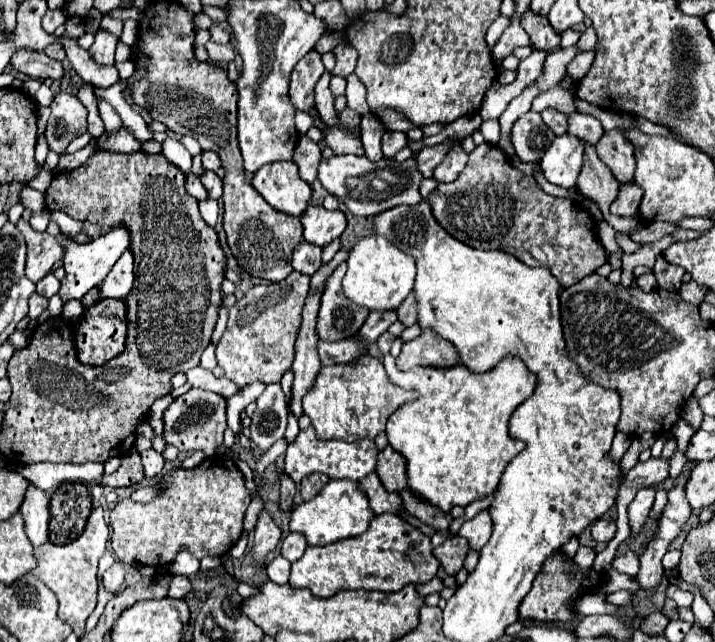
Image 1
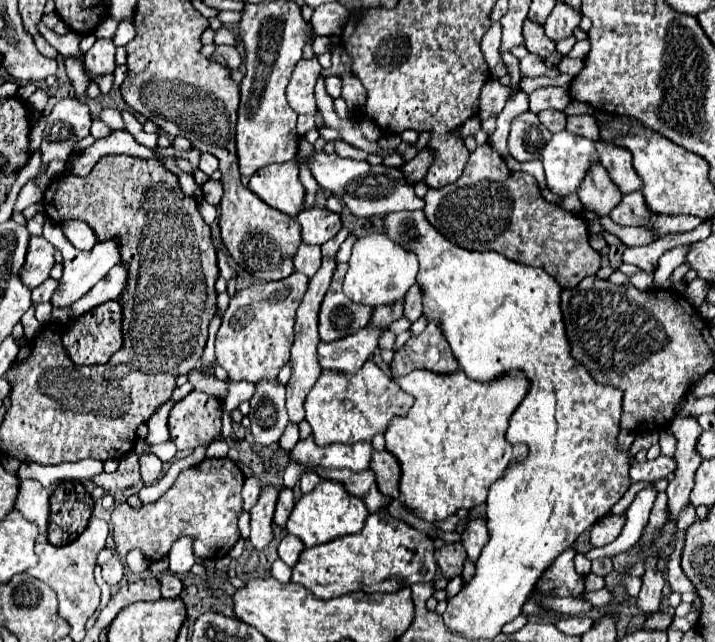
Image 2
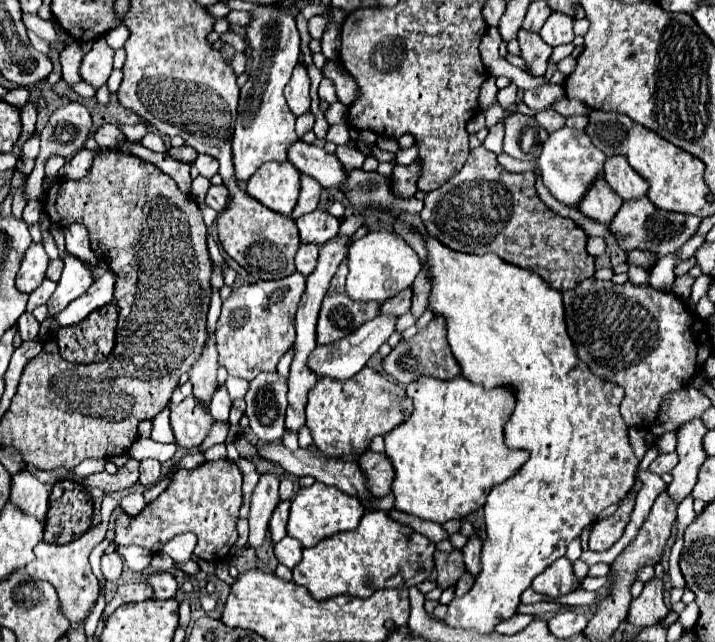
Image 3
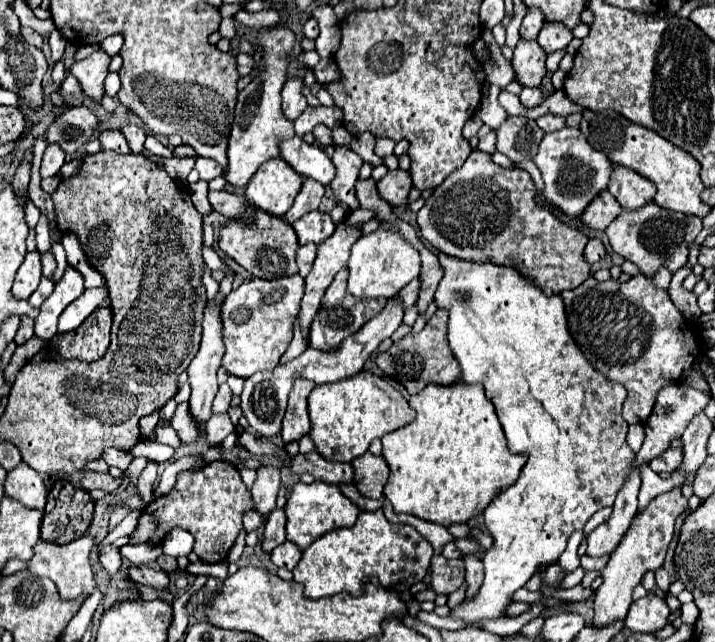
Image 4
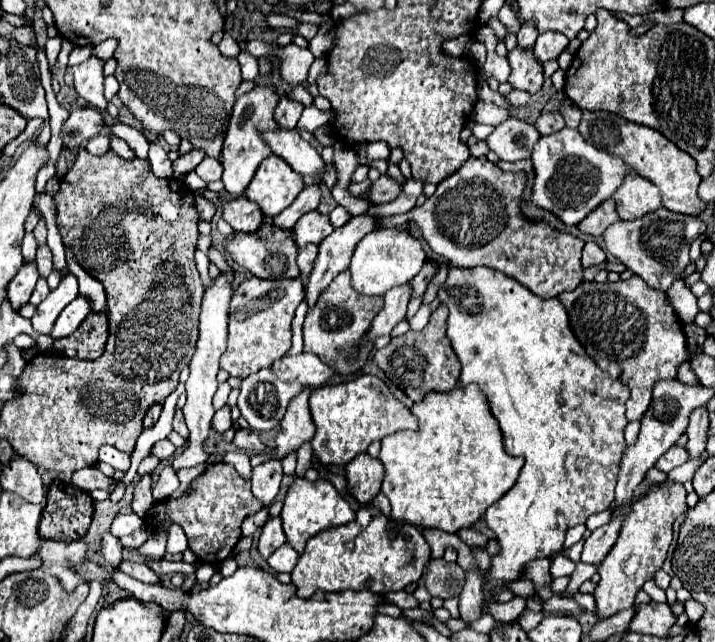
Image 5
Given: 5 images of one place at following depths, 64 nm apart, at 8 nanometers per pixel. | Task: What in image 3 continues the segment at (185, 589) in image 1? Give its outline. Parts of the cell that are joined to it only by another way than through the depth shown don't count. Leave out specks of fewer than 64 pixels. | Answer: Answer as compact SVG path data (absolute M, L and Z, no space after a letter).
M160 572L160 574L152 574L148 578L148 582L152 582L152 588L156 592L156 598L174 598L176 590L178 590L178 582L170 572Z

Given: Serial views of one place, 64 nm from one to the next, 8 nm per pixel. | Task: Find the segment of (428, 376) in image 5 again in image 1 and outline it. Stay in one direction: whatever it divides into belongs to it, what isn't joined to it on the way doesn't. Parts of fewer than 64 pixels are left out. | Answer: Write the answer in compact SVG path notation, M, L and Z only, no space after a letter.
M424 330L418 338L402 346L400 356L396 358L396 366L400 370L410 370L414 366L448 368L458 364L458 358L458 352L448 340L436 336L436 332L432 330Z

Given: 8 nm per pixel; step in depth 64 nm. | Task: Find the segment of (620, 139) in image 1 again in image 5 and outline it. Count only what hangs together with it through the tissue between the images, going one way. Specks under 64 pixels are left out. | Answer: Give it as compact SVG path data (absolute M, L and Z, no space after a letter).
M634 172L624 176L624 184L616 188L612 198L616 200L616 210L622 220L634 220L660 208L658 188Z

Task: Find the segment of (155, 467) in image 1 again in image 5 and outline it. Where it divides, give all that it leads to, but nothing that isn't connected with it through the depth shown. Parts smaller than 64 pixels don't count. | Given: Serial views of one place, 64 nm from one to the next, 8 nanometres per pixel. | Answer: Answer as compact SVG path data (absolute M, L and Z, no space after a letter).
M144 474L134 490L134 500L132 500L132 510L142 519L146 517L146 510L154 504L152 498L152 474Z

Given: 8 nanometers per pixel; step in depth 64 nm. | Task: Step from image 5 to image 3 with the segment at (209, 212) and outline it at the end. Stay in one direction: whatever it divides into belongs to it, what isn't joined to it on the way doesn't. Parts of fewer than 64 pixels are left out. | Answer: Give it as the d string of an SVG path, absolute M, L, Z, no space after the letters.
M198 176L192 181L191 188L194 190L192 192L192 198L202 206L204 204L204 196L208 192L208 186L210 186L210 180L208 178Z

